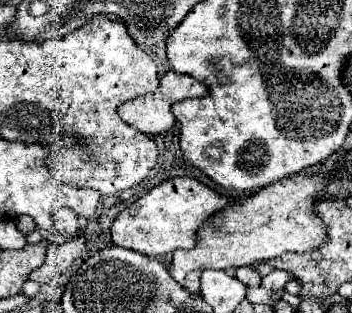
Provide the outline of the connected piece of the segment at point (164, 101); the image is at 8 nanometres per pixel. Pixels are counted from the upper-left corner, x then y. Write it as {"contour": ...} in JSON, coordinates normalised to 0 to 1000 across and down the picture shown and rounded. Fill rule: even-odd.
{"contour":[[[477,227],[460,259],[455,259],[455,278],[426,297],[426,304],[403,304],[381,323],[358,323],[352,335],[335,342],[335,367],[352,393],[364,393],[369,406],[392,412],[398,425],[415,425],[415,431],[455,431],[466,419],[477,419],[500,387],[494,387],[494,367],[483,361],[483,335],[500,329],[500,323],[517,323],[528,310],[580,310],[591,297],[591,278],[568,259],[557,259],[551,246],[534,246],[534,240],[517,240],[517,233],[500,233],[500,227]]]}

